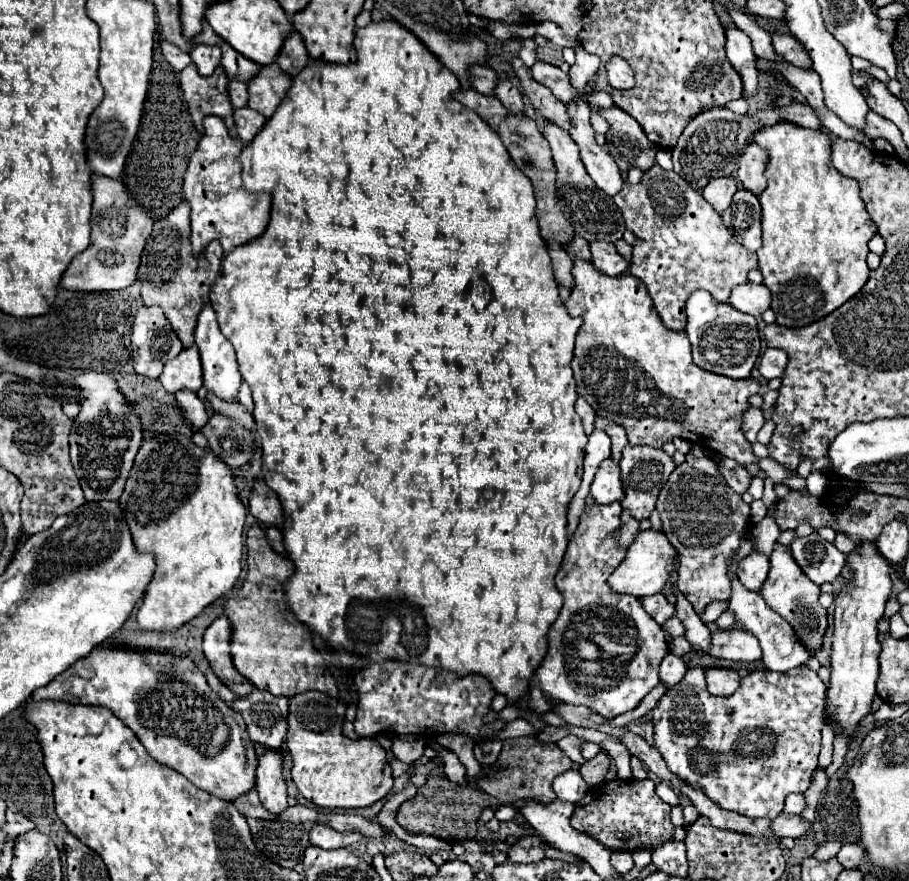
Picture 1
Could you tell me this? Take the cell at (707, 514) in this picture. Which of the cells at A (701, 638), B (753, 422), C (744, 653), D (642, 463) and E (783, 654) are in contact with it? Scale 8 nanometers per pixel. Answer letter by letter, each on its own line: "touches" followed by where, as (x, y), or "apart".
A: touches (685, 597)
B: apart
C: apart
D: touches (663, 486)
E: touches (728, 576)

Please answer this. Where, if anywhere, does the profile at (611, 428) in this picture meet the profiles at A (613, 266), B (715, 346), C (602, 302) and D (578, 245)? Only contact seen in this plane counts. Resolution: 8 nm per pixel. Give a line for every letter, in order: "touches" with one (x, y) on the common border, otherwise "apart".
A: apart
B: apart
C: touches (617, 424)
D: apart

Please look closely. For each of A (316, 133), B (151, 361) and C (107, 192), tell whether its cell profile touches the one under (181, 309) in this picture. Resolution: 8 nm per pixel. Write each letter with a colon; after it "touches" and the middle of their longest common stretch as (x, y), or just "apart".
A: touches (216, 280)
B: touches (168, 321)
C: touches (143, 251)

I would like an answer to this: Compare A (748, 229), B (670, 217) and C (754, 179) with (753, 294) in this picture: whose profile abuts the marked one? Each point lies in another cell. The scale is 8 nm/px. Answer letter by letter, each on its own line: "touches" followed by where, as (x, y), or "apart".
A: apart
B: touches (733, 288)
C: apart

